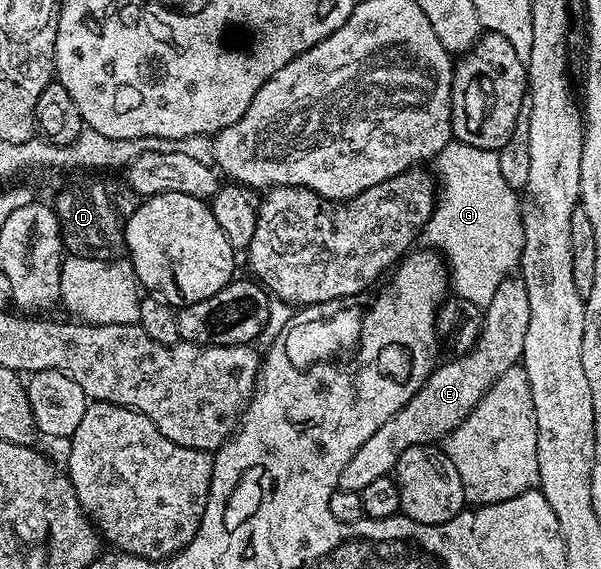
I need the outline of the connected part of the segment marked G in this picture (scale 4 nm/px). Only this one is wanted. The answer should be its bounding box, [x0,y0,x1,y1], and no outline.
[425,141,523,309]

